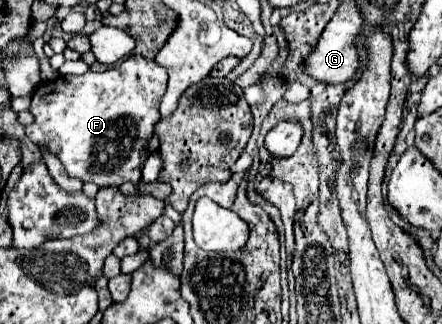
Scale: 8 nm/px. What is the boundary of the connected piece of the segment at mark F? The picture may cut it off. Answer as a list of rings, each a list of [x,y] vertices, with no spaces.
[[[131,55],[103,73],[87,71],[79,77],[59,77],[53,83],[41,83],[33,93],[31,113],[35,115],[35,123],[27,127],[27,137],[35,145],[47,143],[51,153],[65,165],[65,171],[81,181],[93,181],[99,187],[119,187],[125,181],[141,181],[141,165],[147,159],[147,143],[153,127],[161,119],[159,103],[165,89],[167,71],[139,55]]]

